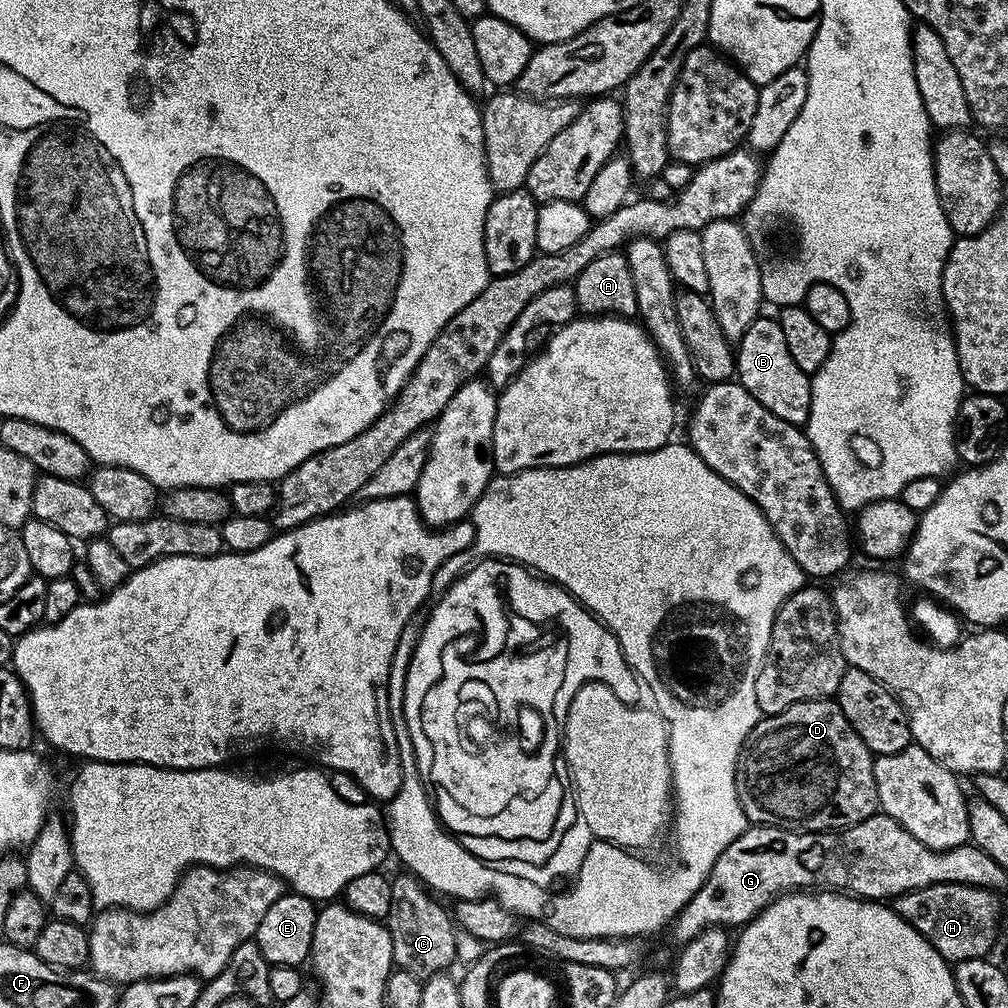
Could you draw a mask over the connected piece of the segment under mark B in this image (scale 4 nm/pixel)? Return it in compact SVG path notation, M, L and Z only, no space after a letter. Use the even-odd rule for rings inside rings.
M767 314L757 316L754 322L750 322L746 334L742 334L734 351L735 379L738 383L750 390L750 394L754 394L754 398L758 398L758 402L762 402L766 410L770 410L770 414L778 414L782 422L807 425L812 401L812 382L809 373L803 372L790 355L779 319L772 317L771 320Z

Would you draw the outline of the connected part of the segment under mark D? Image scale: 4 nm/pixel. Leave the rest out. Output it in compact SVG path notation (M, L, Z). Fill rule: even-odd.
M835 699L798 702L782 710L782 714L761 718L745 738L736 759L738 802L752 826L774 824L809 832L849 828L877 815L880 808L873 759L873 752L858 738Z

